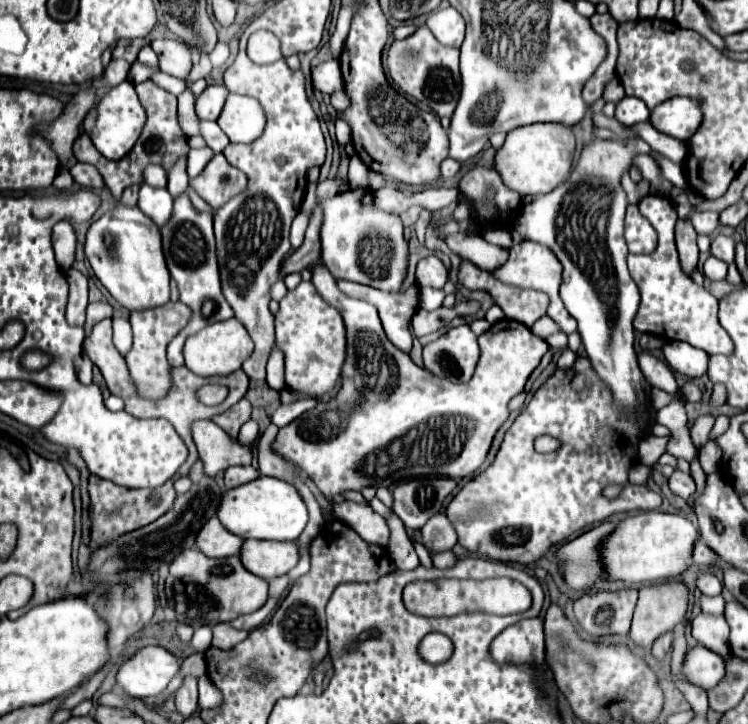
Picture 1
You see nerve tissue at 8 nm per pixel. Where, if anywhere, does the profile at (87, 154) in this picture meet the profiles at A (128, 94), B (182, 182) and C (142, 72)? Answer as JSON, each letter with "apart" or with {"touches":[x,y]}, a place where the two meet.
{"A":{"touches":[136,140]},"B":{"touches":[176,162]},"C":{"touches":[142,81]}}

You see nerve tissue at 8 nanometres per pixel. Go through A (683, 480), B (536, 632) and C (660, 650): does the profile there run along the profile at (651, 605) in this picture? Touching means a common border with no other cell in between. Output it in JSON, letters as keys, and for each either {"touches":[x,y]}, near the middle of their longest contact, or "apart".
{"A":"apart","B":"apart","C":{"touches":[658,636]}}

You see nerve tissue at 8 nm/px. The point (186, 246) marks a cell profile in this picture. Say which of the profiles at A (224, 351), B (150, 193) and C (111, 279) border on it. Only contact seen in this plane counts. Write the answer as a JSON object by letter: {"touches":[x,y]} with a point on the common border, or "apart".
{"A":{"touches":[204,327]},"B":{"touches":[172,214]},"C":{"touches":[163,254]}}

